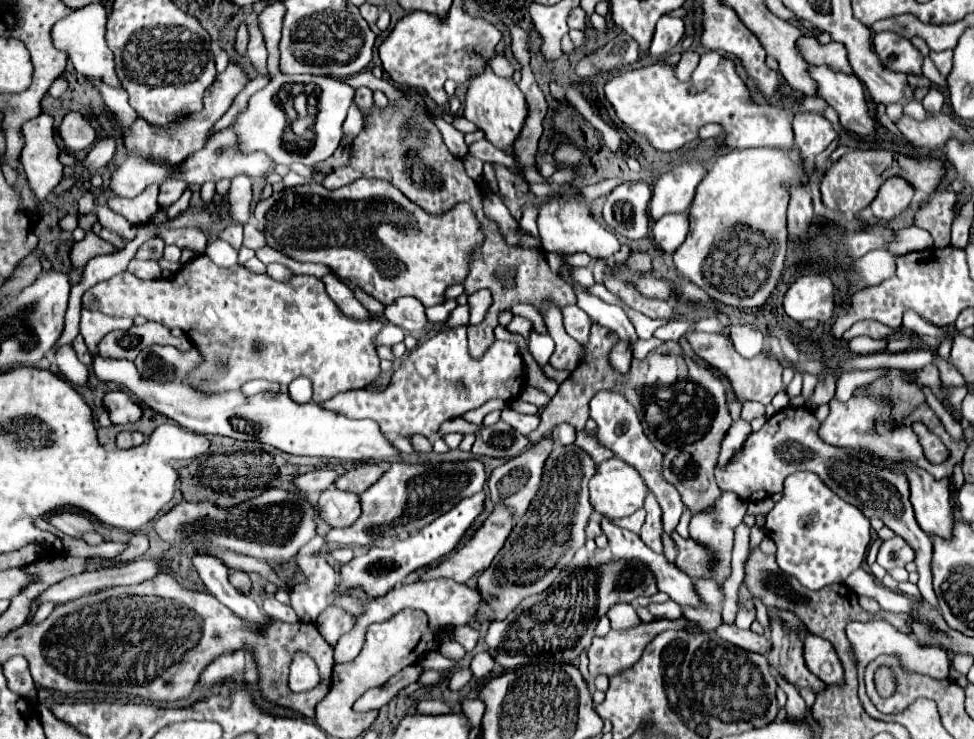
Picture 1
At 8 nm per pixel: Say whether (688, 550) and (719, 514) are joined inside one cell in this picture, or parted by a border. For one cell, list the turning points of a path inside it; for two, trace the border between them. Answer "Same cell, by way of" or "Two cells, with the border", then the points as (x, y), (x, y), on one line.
Two cells, with the border (690, 537), (697, 541), (697, 544), (706, 548), (707, 552), (712, 556), (711, 576)

